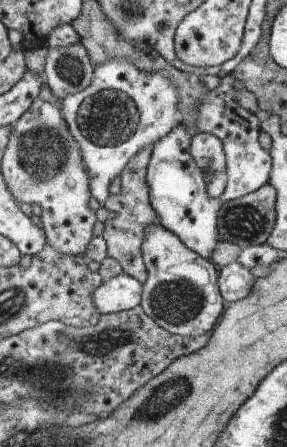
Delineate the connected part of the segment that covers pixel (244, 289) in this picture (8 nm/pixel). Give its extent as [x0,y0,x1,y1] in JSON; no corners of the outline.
[220,263,254,305]

